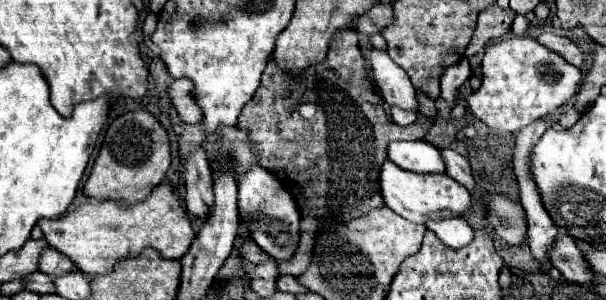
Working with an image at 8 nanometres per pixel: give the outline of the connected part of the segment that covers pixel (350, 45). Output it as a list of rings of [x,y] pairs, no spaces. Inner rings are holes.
[[[354,29],[336,31],[326,59],[310,65],[308,69],[304,69],[300,73],[290,73],[290,71],[280,69],[276,65],[276,61],[270,57],[268,65],[262,73],[260,87],[256,89],[254,97],[244,105],[244,109],[238,117],[238,129],[246,131],[248,145],[254,151],[254,155],[258,157],[258,163],[264,169],[268,169],[290,191],[290,195],[294,197],[294,201],[300,207],[300,213],[304,215],[300,221],[302,231],[300,231],[300,243],[296,247],[296,253],[288,261],[278,263],[278,273],[296,277],[306,271],[306,267],[310,263],[312,245],[314,245],[314,231],[320,227],[318,219],[330,217],[330,219],[346,223],[352,217],[360,217],[364,213],[368,213],[370,209],[384,205],[382,197],[380,197],[380,187],[378,187],[378,173],[380,173],[380,165],[386,159],[388,143],[390,141],[424,139],[434,123],[436,123],[436,117],[426,117],[426,115],[422,115],[410,127],[398,127],[388,121],[384,107],[382,107],[382,97],[368,85],[366,61],[360,55]],[[302,103],[316,105],[316,115],[310,121],[300,115]]]

